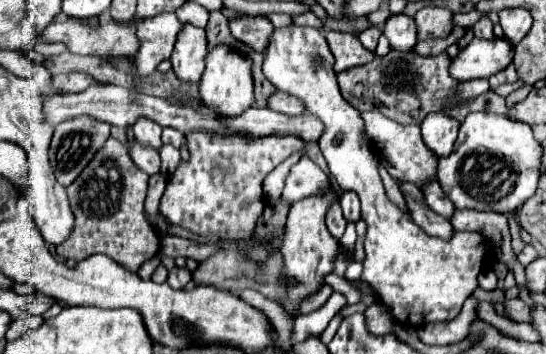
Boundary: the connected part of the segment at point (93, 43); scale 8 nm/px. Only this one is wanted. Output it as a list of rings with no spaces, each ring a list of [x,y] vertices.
[[[116,20],[100,22],[98,30],[82,26],[78,22],[52,22],[40,34],[42,42],[62,42],[72,54],[92,54],[92,56],[136,56],[136,34],[134,28],[118,26]]]

